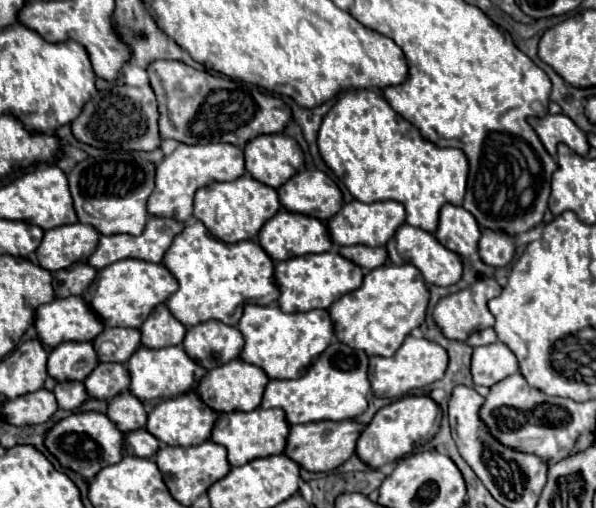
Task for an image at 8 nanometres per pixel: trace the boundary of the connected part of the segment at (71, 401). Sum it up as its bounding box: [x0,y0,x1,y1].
[53,381,89,411]

